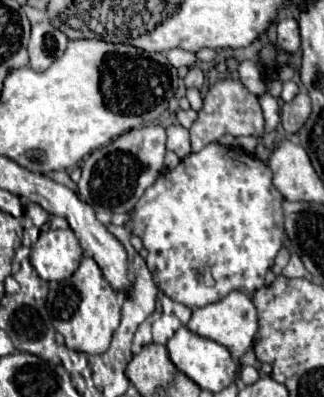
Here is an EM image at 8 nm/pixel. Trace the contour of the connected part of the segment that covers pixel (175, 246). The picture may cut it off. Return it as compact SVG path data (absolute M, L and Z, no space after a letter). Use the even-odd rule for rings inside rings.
M210 142L202 152L192 152L182 158L176 168L162 172L158 180L146 188L124 226L144 242L148 250L146 264L158 290L188 308L202 308L222 300L232 290L250 296L264 286L266 272L284 246L282 200L282 194L272 184L272 172L266 162L242 150L222 146L220 142Z

